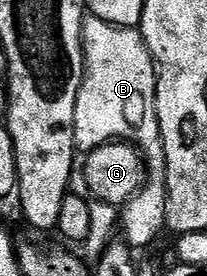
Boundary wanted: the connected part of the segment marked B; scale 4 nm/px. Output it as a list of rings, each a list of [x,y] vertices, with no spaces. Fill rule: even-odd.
[[[97,18],[82,21],[86,73],[76,98],[74,147],[89,154],[101,144],[129,142],[146,161],[146,184],[124,205],[120,228],[131,249],[146,248],[166,228],[166,155],[158,121],[158,74],[138,28],[121,28]]]

